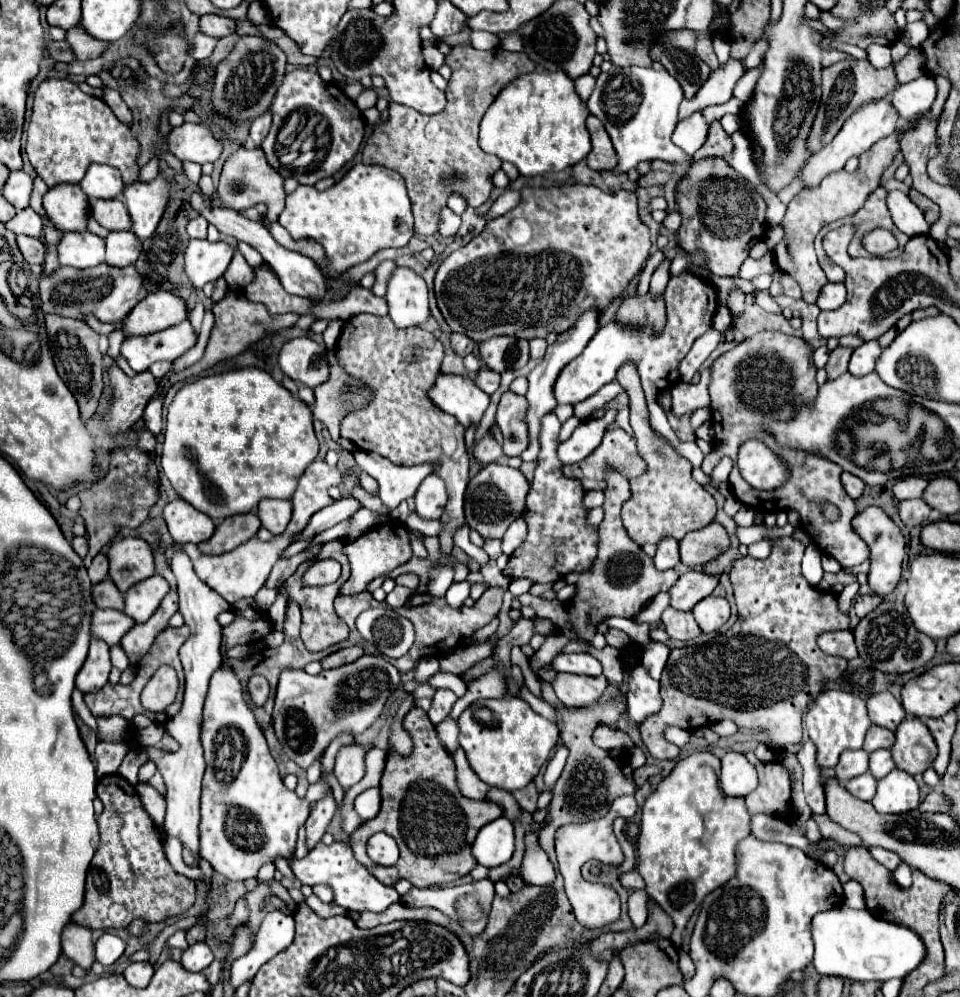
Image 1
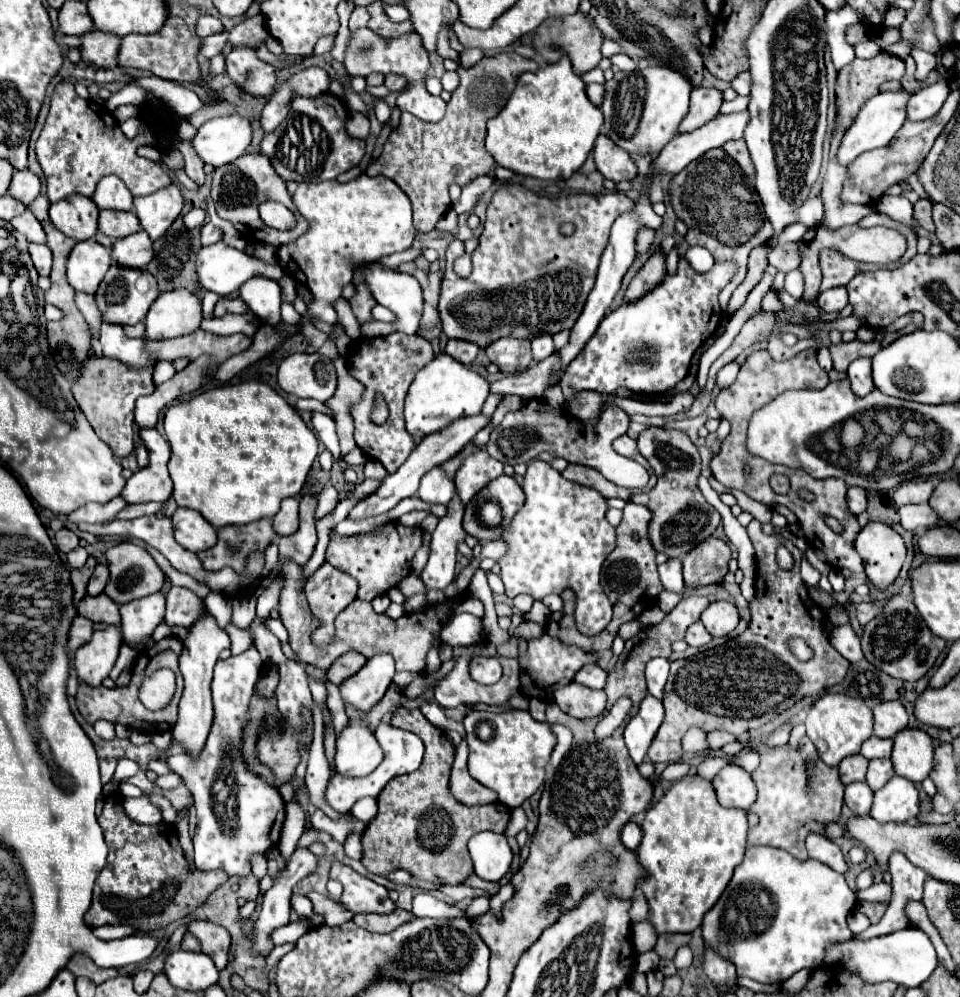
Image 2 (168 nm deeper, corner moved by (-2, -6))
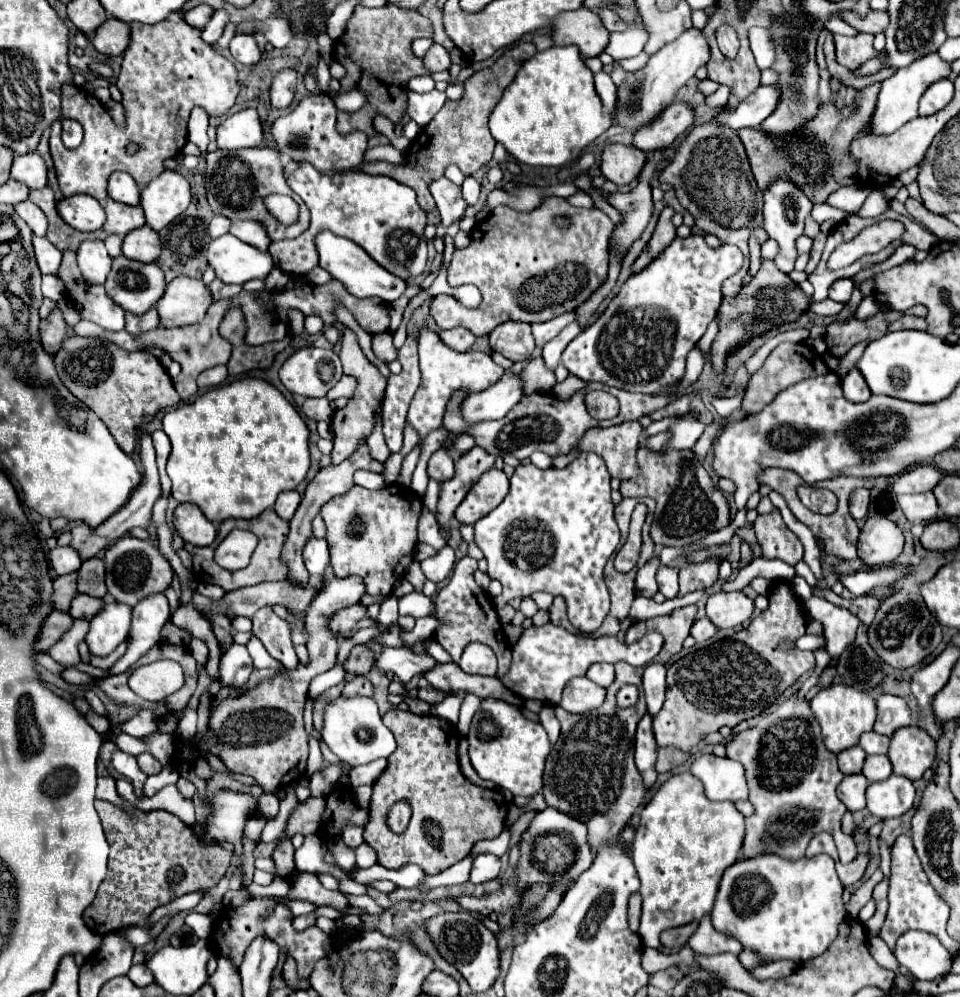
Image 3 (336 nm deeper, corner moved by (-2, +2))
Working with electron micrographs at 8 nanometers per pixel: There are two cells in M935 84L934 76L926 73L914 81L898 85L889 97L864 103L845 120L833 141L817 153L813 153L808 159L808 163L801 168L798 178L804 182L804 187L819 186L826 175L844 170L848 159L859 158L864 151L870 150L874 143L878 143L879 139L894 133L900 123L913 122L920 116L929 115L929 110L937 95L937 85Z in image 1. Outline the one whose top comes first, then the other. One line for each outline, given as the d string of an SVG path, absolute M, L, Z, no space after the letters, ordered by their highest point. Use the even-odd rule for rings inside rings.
M926 73L914 81L896 87L889 98L892 107L895 107L899 114L901 123L913 122L920 116L929 115L937 95L935 84L934 76Z
M889 97L871 100L864 103L847 120L831 143L825 145L823 149L813 153L808 159L808 163L801 168L798 178L804 182L804 187L815 187L822 183L823 178L830 173L844 170L846 161L850 158L859 158L864 151L870 150L879 139L886 138L898 129L901 120L895 107L892 107Z

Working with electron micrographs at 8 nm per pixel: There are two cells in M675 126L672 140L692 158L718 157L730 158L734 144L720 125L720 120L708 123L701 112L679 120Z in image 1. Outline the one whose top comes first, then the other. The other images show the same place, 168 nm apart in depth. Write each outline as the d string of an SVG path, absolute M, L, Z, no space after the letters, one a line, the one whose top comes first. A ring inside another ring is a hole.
M695 112L678 122L672 134L673 143L686 155L694 158L695 152L703 147L707 140L710 123L705 120L705 116L701 115L701 112Z
M714 120L710 124L710 131L703 147L695 152L694 158L718 157L730 158L733 153L733 141L720 125L720 120Z

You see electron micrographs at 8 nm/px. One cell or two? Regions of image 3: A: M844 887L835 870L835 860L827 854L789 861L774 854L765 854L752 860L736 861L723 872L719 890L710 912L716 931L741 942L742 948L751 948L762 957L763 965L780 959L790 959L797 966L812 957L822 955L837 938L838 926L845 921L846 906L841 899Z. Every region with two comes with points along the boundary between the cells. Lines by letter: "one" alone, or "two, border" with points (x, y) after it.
A: one

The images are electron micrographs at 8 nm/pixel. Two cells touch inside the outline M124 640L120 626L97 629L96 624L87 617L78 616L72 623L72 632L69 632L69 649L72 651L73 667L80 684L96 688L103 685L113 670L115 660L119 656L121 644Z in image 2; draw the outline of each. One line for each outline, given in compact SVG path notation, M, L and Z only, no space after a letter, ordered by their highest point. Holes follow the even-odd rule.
M78 616L72 623L72 632L69 632L69 649L77 651L82 645L88 643L96 631L96 624L87 617Z
M120 626L96 629L93 636L72 654L73 667L80 684L96 688L103 685L113 670L124 640Z

